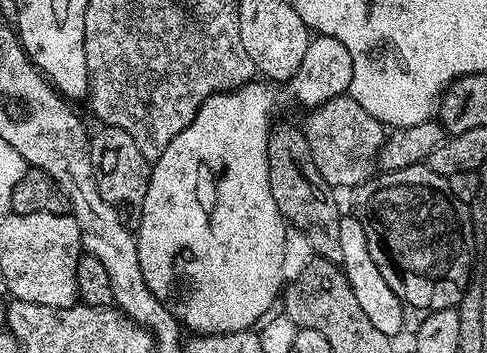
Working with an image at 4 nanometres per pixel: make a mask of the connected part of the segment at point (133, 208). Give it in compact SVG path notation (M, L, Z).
M102 126L93 131L90 138L90 159L96 176L96 188L100 188L100 196L120 216L120 224L124 224L130 231L137 231L142 213L144 212L144 196L148 196L148 184L152 169L151 159L136 148L136 140L128 136L115 126Z

